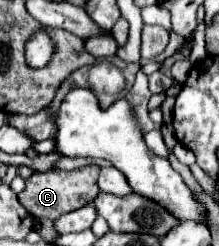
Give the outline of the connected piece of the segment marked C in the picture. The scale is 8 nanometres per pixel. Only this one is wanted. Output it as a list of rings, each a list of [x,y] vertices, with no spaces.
[[[84,166],[72,172],[34,172],[26,180],[26,188],[18,194],[18,200],[34,218],[58,220],[62,214],[78,210],[98,196],[100,192],[96,186],[98,174],[100,174],[98,166]]]

